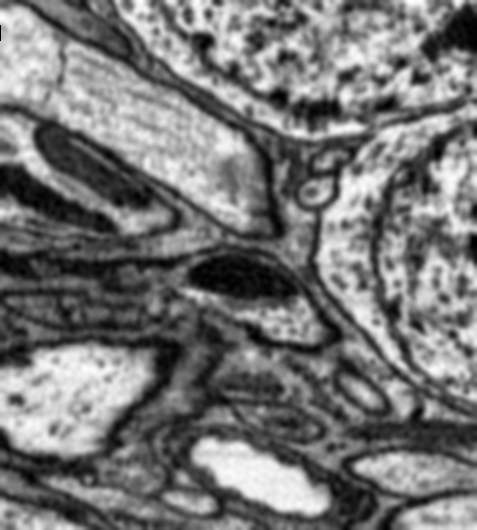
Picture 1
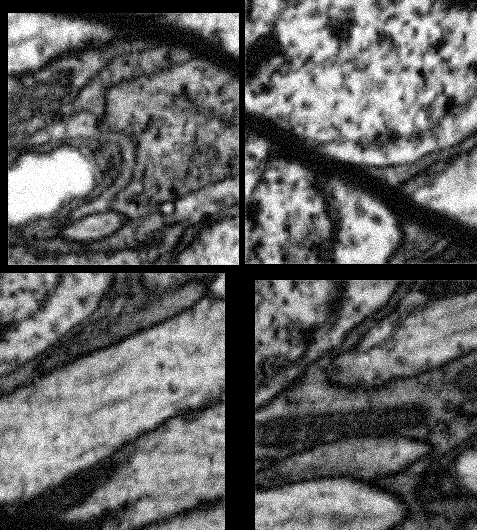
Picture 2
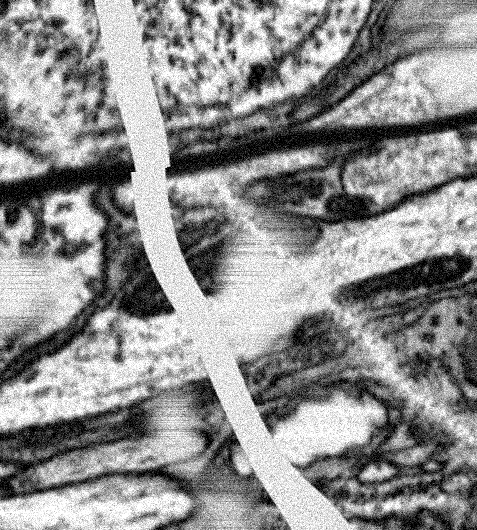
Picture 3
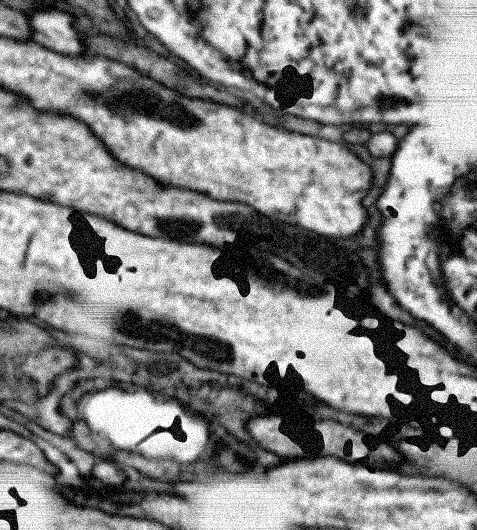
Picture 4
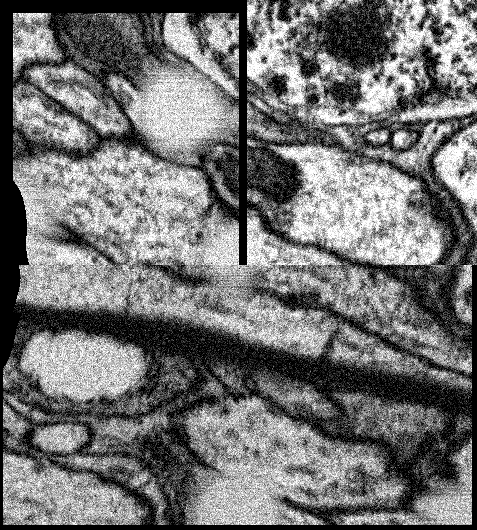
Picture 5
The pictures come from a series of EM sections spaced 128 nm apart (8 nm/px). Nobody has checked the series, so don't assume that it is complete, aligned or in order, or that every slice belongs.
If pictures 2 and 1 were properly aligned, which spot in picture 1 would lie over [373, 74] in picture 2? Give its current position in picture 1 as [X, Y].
[332, 53]

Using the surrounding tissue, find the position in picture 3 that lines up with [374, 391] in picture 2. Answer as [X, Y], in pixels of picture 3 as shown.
[97, 406]

